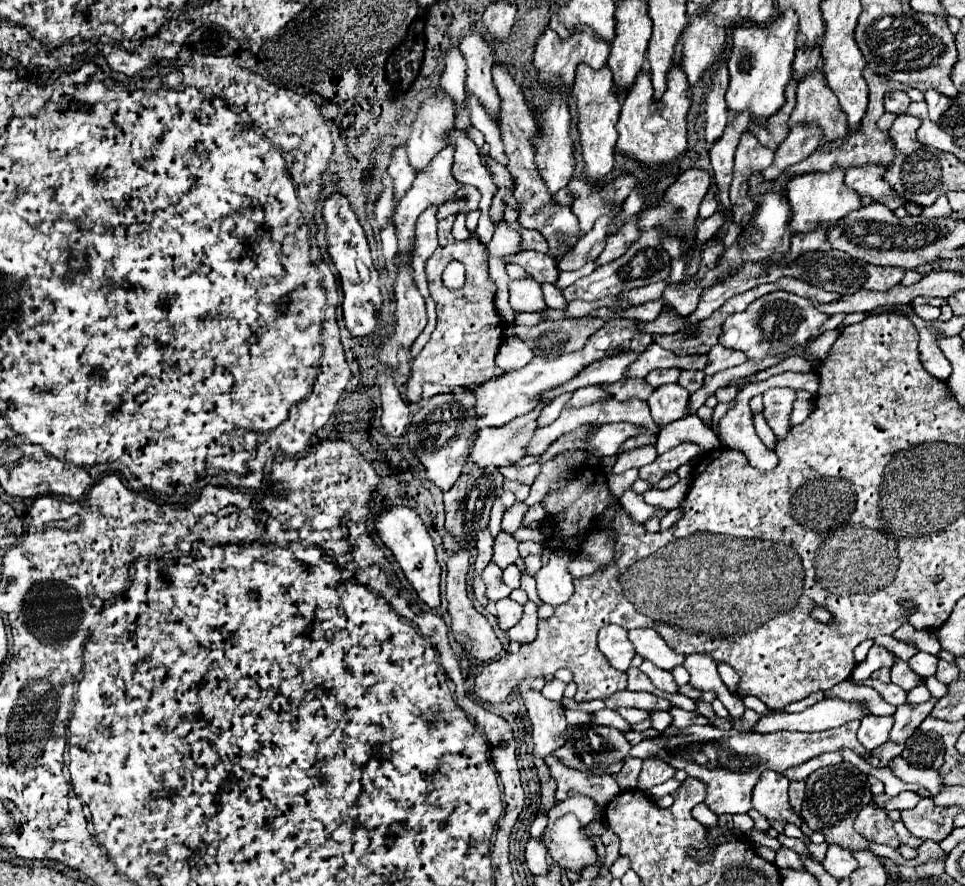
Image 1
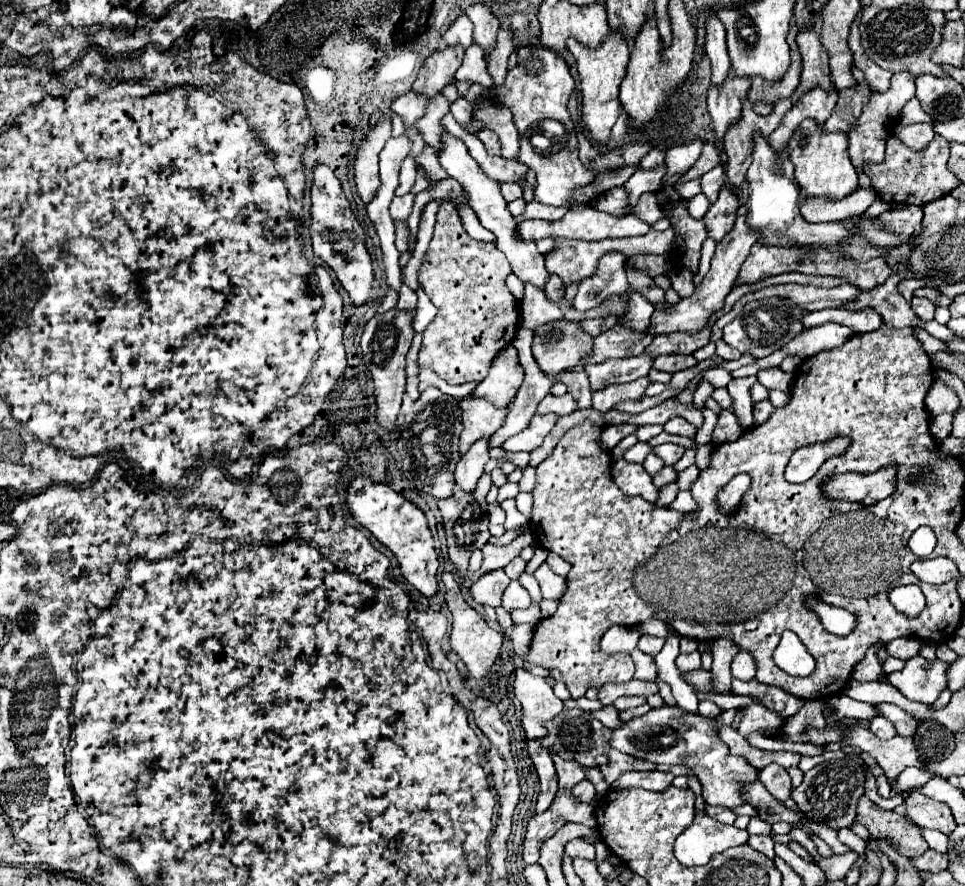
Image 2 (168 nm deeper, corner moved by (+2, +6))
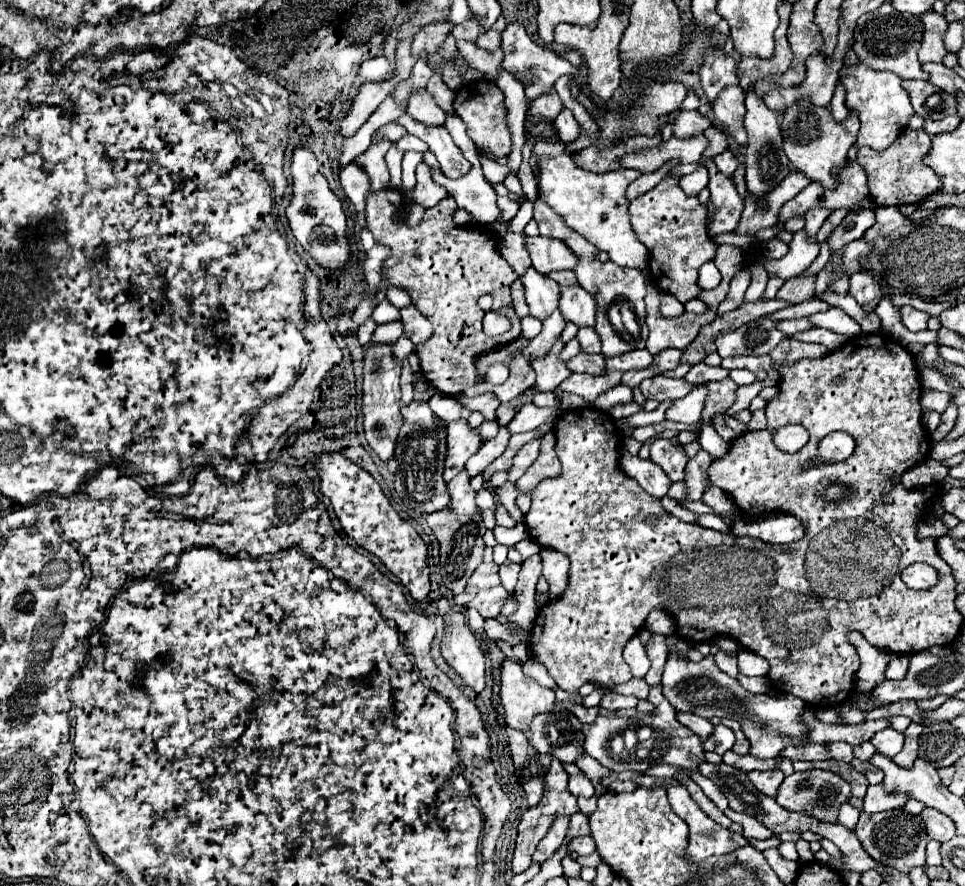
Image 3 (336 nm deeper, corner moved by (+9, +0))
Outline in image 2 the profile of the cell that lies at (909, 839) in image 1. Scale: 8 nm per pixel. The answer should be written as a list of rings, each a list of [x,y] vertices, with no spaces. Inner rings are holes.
[[[924,828],[922,830],[922,836],[926,838],[926,842],[928,842],[928,846],[932,848],[932,850],[936,850],[936,852],[946,852],[946,844],[948,844],[948,836],[946,834],[942,834],[942,832],[938,832],[938,830],[928,830],[928,828]]]

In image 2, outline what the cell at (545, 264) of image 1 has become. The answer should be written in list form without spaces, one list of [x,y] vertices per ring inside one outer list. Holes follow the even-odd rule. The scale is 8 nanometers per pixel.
[[[550,276],[550,280],[548,280],[548,286],[546,286],[546,296],[550,298],[550,302],[554,302],[554,304],[558,304],[558,300],[560,300],[560,296],[562,296],[562,280],[558,278],[558,276]]]

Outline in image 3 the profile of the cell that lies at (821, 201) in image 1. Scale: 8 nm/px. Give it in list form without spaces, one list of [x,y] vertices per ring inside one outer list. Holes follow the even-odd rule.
[[[807,102],[791,106],[781,120],[783,148],[789,162],[795,166],[797,172],[803,172],[811,182],[817,182],[827,190],[837,188],[839,178],[835,178],[833,170],[845,168],[847,152],[855,144],[857,132],[859,132],[859,120],[855,114],[849,114],[847,122],[835,124],[835,120],[831,120],[829,108],[819,108]]]

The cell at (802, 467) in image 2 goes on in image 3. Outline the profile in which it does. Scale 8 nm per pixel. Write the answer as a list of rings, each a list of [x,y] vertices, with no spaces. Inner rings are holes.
[[[831,432],[827,438],[823,438],[819,442],[815,460],[819,460],[819,464],[845,462],[853,454],[853,448],[855,448],[855,442],[853,442],[853,438],[849,434]]]

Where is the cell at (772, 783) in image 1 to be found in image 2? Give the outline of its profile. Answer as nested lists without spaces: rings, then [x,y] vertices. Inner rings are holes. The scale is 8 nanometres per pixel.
[[[768,764],[766,768],[762,768],[762,770],[758,772],[758,780],[766,786],[766,790],[768,790],[774,798],[778,798],[780,802],[784,802],[788,808],[798,810],[798,806],[796,806],[796,804],[792,802],[792,798],[790,798],[790,788],[792,788],[790,776],[788,776],[788,772],[786,772],[782,766],[778,766],[778,764]]]

